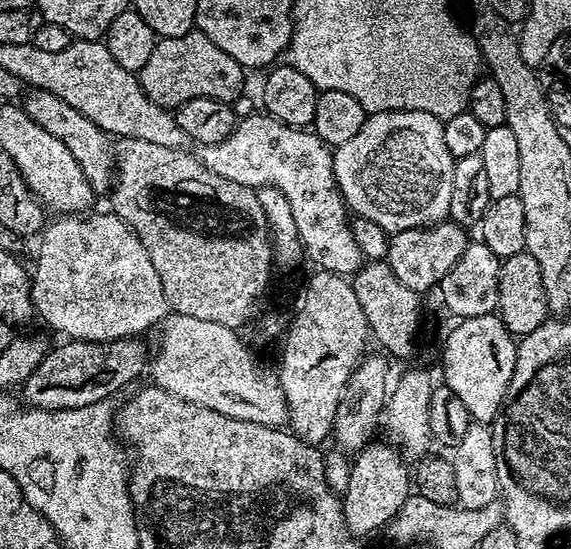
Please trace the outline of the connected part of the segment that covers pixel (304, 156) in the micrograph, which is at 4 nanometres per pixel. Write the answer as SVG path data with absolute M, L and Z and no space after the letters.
M265 112L250 114L247 118L239 117L233 132L224 140L198 146L196 156L204 168L224 176L224 180L255 188L280 188L292 208L302 253L315 262L317 269L353 276L364 264L360 248L356 248L356 236L352 236L351 215L334 175L331 147L321 142L313 129L289 126Z

